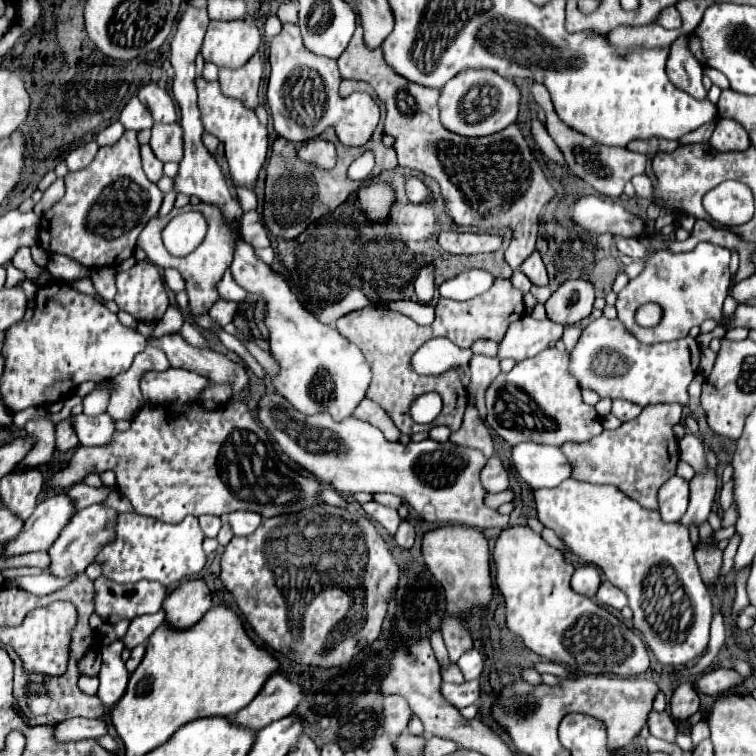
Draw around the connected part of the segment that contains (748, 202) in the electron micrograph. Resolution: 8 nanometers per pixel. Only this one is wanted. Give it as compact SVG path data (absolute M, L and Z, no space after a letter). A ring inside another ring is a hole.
M728 180L703 196L703 208L723 226L745 224L753 217L754 197L746 184Z

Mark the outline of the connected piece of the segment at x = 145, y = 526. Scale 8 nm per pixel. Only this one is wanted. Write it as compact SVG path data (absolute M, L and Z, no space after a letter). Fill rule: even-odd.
M121 512L117 514L115 540L97 554L95 562L101 566L103 576L117 584L155 580L171 586L203 570L203 566L207 564L207 554L201 546L203 538L205 534L195 516L187 516L179 524L165 524L137 512Z

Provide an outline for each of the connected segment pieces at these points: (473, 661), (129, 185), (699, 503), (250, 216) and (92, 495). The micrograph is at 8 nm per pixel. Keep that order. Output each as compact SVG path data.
M471 648L467 652L463 652L463 656L459 658L459 668L465 676L465 680L473 680L473 678L479 678L481 670L483 670L483 658L481 658L481 652L477 648Z
M125 130L119 142L99 148L93 162L65 176L65 196L41 218L39 246L47 254L63 254L87 268L119 266L133 256L137 236L159 212L163 194L141 168L137 132Z
M705 444L705 470L697 472L691 480L689 480L689 486L691 486L691 496L689 496L689 508L683 516L683 524L689 526L689 524L701 524L707 520L709 512L711 512L711 506L717 498L717 456L715 452L709 450L709 446Z
M255 210L243 212L239 232L241 232L241 238L243 238L245 242L249 242L251 246L255 246L255 248L271 246L271 244L269 244L269 238L267 238L267 228L263 226L259 212L255 212Z
M75 484L69 488L69 498L75 500L75 512L81 510L81 508L87 508L91 504L99 504L101 500L107 498L107 494L111 492L113 488L109 486L103 486L103 488L91 488L87 484Z

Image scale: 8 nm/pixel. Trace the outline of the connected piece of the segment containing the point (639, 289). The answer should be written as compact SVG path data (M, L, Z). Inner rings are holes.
M699 242L695 250L685 254L671 254L669 250L661 250L649 258L645 270L633 278L621 292L617 300L617 316L623 320L627 328L643 342L643 344L659 344L659 342L673 342L685 338L693 326L703 324L707 318L721 322L721 308L730 286L729 263L731 253L721 250L721 246ZM691 262L691 274L689 274ZM687 268L687 274L685 274ZM655 302L663 308L663 318L653 328L643 328L635 322L637 306Z

